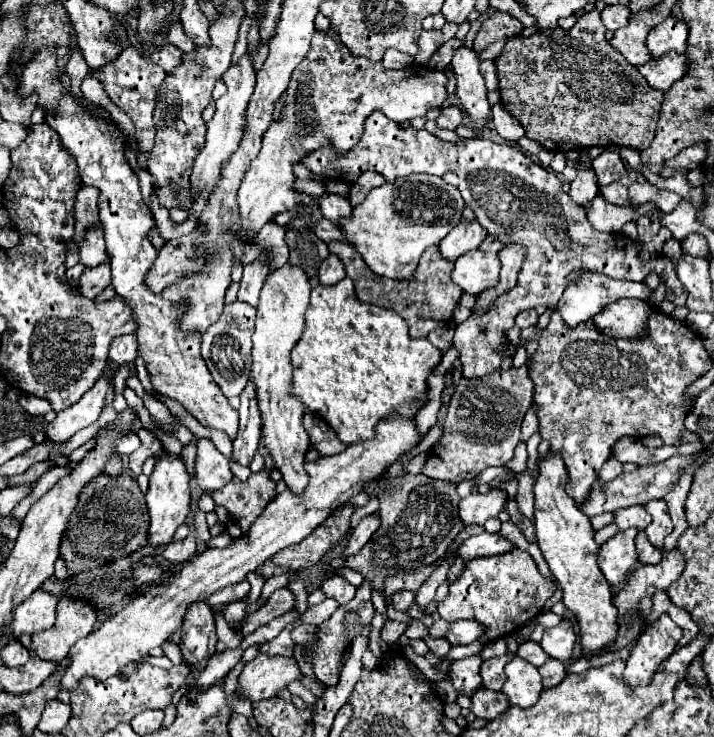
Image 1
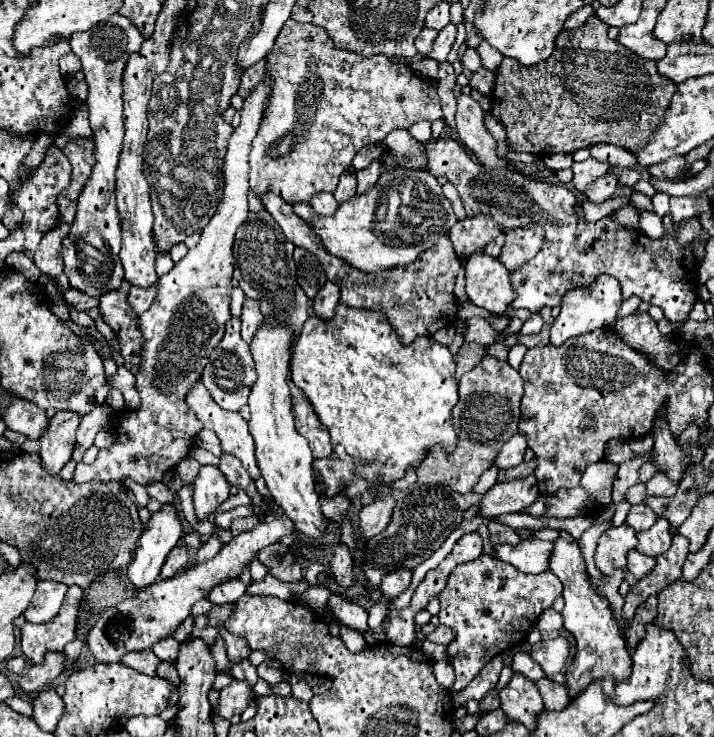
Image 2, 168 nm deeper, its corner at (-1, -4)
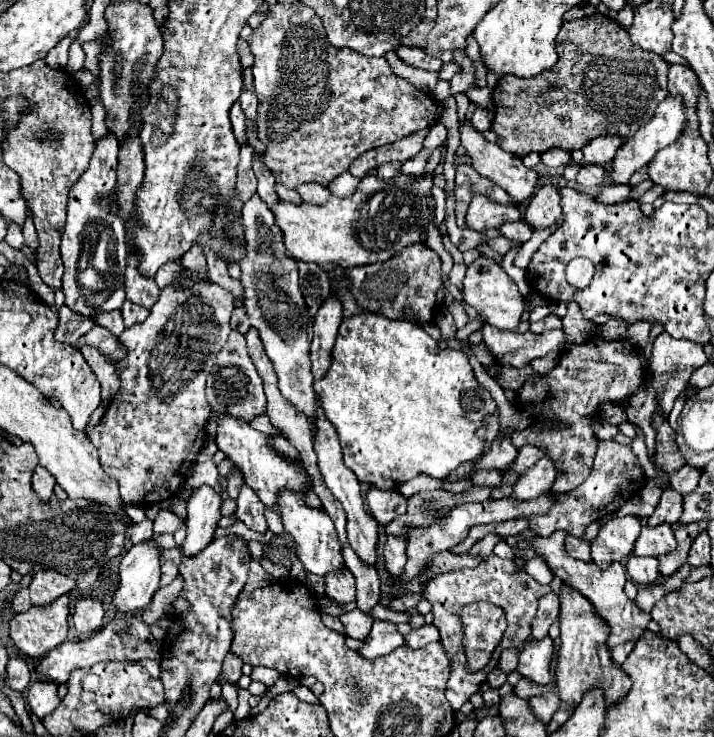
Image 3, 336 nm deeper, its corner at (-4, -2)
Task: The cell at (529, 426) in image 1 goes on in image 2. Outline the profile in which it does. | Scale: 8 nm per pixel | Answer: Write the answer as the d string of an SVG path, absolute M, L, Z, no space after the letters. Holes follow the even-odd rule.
M513 436L499 452L497 460L493 462L493 466L497 468L511 468L519 462L523 462L523 454L525 454L525 448L527 448L527 442L521 438L521 436Z

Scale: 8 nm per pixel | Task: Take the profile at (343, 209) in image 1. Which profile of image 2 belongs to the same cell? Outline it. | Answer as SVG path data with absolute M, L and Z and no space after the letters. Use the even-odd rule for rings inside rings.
M321 192L317 196L311 196L309 204L315 208L315 212L319 216L333 216L335 210L337 210L337 206L339 206L337 200L333 198L333 194L325 194L325 192Z

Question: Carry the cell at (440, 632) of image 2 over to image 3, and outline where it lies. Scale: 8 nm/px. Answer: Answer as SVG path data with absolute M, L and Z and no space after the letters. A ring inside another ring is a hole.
M424 624L422 628L418 630L412 630L408 636L406 636L406 646L408 648L422 648L430 642L438 642L440 640L440 634L438 634L438 628L434 624Z

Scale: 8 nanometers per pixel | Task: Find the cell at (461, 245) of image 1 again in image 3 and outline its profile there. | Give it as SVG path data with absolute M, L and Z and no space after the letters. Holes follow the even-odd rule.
M476 194L472 198L468 214L466 214L466 228L484 232L484 230L490 230L490 228L498 228L504 222L520 220L522 212L520 210L514 212L514 210L516 210L514 206L502 206L502 204L488 200L486 196Z

